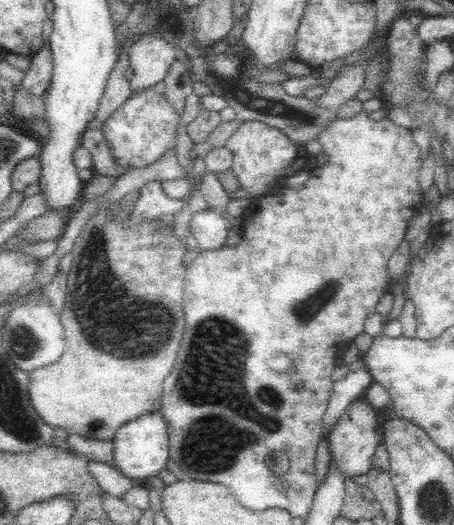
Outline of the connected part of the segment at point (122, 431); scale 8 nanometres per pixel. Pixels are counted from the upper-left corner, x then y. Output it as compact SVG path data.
M160 411L141 414L137 419L124 423L113 436L113 464L134 484L147 485L149 478L157 476L166 469L170 461L168 427Z

